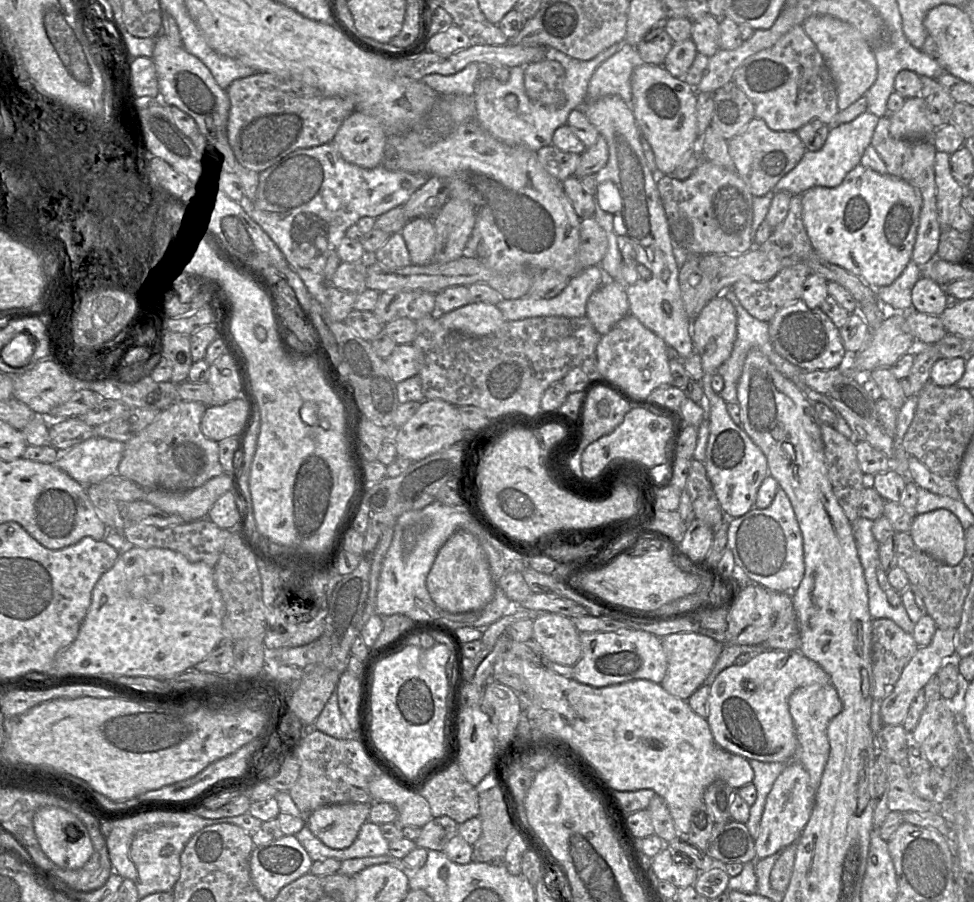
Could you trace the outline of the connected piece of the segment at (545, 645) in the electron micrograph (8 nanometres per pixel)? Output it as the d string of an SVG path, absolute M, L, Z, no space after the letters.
M546 613L536 618L533 639L552 662L574 666L581 658L580 633L566 616Z

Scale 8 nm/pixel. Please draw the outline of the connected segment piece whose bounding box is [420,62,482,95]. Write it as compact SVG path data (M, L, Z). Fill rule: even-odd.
M471 62L455 74L437 73L424 76L420 81L431 87L439 95L473 95L480 79L482 64Z

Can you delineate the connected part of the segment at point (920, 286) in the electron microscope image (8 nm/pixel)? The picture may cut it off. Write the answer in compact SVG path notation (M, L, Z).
M923 276L915 283L911 297L912 308L925 314L941 315L951 304L945 288Z

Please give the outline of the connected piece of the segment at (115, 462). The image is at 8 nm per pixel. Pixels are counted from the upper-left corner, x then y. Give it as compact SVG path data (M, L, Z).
M93 436L61 453L54 465L82 485L99 484L116 474L125 443Z

